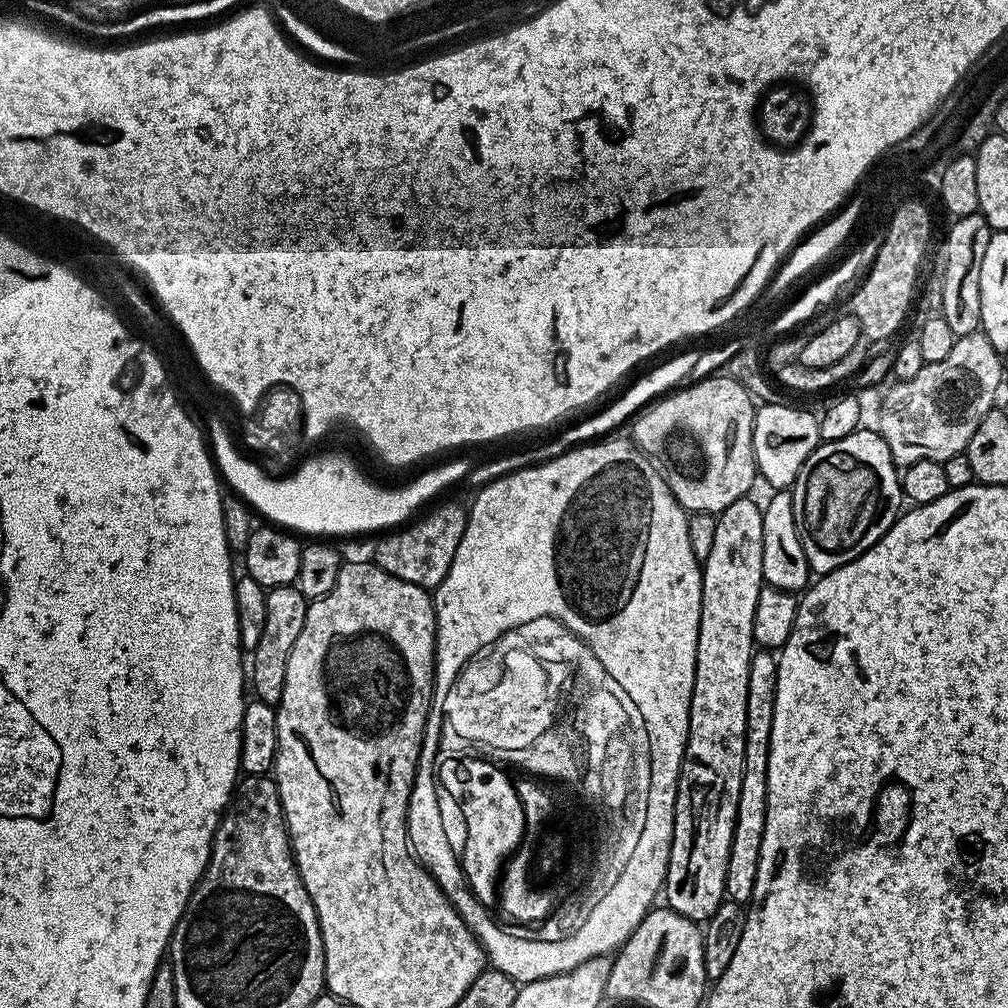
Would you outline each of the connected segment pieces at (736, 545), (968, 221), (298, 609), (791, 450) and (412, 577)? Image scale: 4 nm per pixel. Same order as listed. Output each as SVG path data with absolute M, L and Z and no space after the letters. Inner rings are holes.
M745 498L726 506L726 510L719 513L714 530L714 542L710 547L710 554L702 562L702 610L700 611L700 625L698 626L698 650L696 651L696 677L694 678L694 690L690 698L690 722L688 723L688 741L684 757L680 763L680 777L676 787L676 813L674 814L674 826L672 827L672 845L670 846L670 862L664 875L662 884L668 888L696 888L696 904L704 908L712 900L712 888L718 894L724 892L726 886L726 866L730 862L730 846L734 838L734 826L736 825L736 807L738 806L738 794L742 786L742 770L744 769L744 739L746 738L746 690L750 678L750 662L754 651L752 631L754 630L754 606L758 606L758 594L765 587L762 574L762 518L764 513L761 505L755 504L752 498Z
M982 215L958 216L951 221L952 229L948 232L948 249L944 252L944 321L959 338L977 331L980 326L980 295L978 294L978 277L982 274L982 257L986 254L986 242L990 242L994 229Z
M284 584L281 588L269 588L266 593L265 625L257 648L250 652L250 688L251 691L252 688L256 691L253 692L255 699L276 706L282 698L290 650L294 650L294 642L298 642L298 634L302 634L310 601L290 584Z
M764 404L756 408L752 445L756 459L756 471L761 481L765 480L772 490L788 490L798 478L798 470L810 458L819 444L820 422L814 415L788 404Z
M444 504L441 508L426 513L417 524L409 523L403 530L385 535L384 537L388 537L376 544L374 562L379 568L386 570L386 574L402 582L434 590L446 578L450 562L454 562L454 554L458 550L458 542L462 542L467 521L468 513L465 505ZM404 530L405 532L400 532Z

